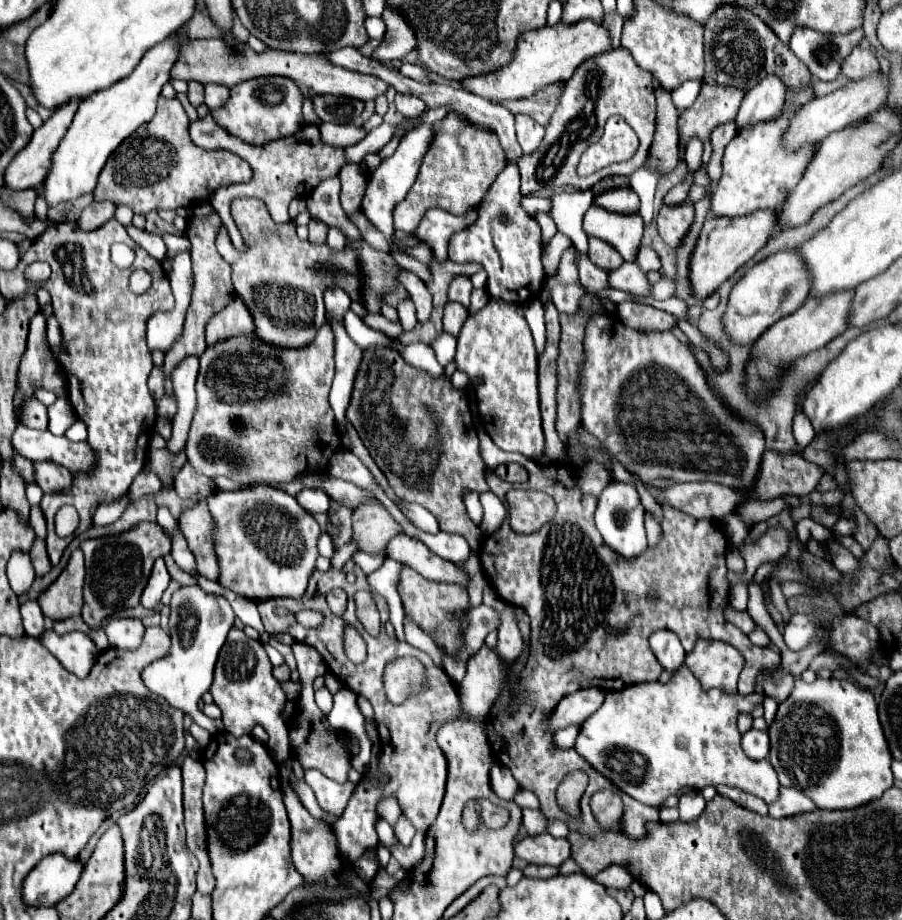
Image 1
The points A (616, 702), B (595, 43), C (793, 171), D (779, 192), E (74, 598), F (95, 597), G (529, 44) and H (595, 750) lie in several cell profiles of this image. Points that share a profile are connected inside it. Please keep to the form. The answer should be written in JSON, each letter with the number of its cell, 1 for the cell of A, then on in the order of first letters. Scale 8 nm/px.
{"A":1,"B":2,"C":3,"D":3,"E":4,"F":5,"G":2,"H":1}

